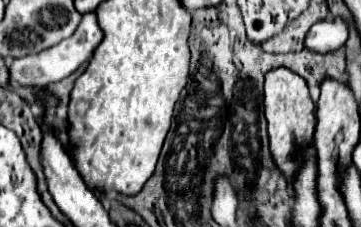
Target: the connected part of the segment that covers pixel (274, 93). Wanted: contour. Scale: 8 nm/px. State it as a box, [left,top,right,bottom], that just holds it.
[265,68,315,186]

